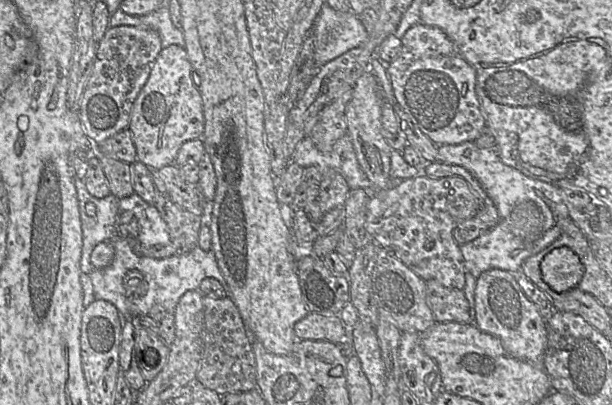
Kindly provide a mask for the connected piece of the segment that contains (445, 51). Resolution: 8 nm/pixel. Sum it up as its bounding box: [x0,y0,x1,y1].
[386,23,486,145]

